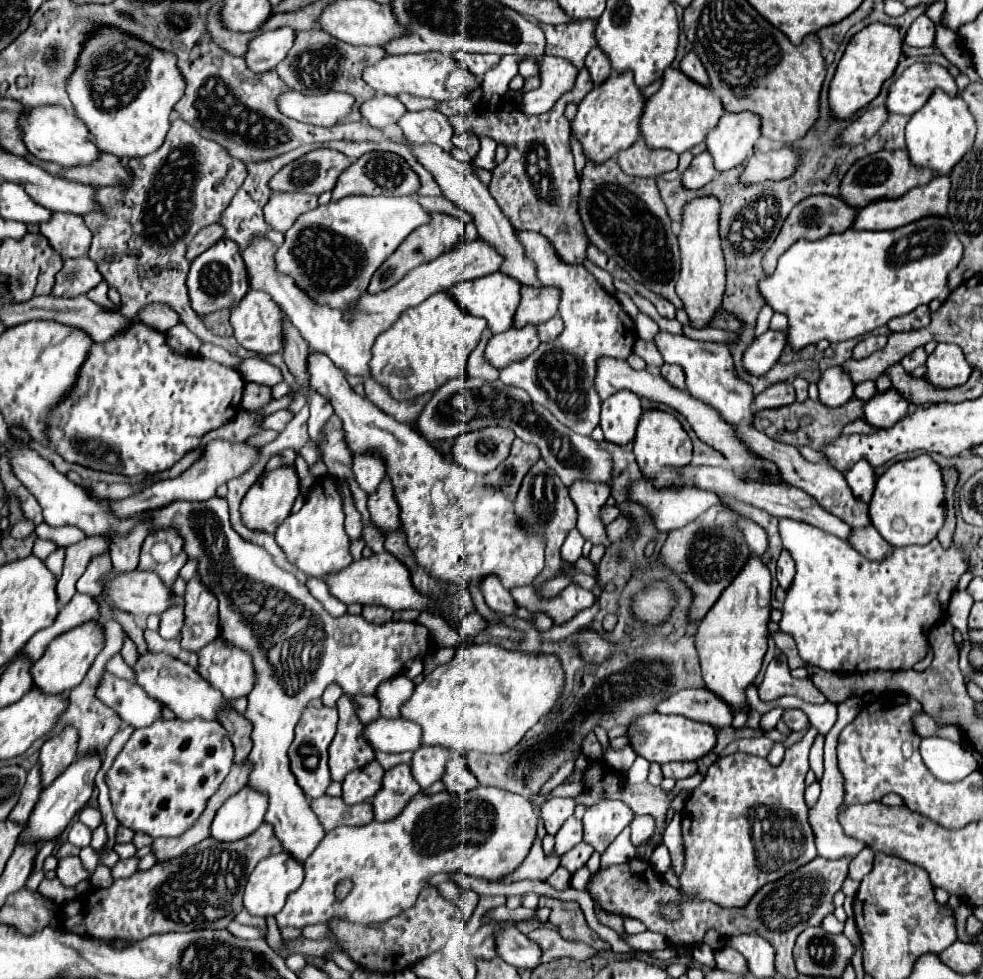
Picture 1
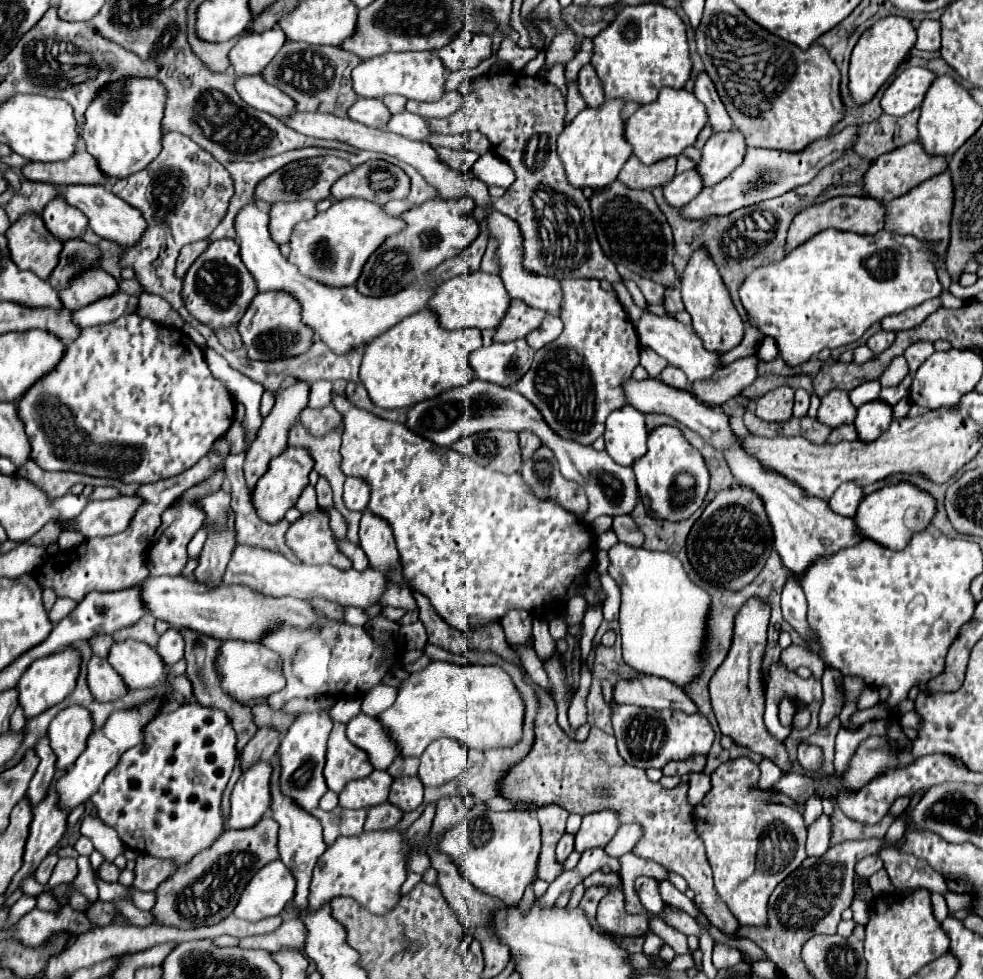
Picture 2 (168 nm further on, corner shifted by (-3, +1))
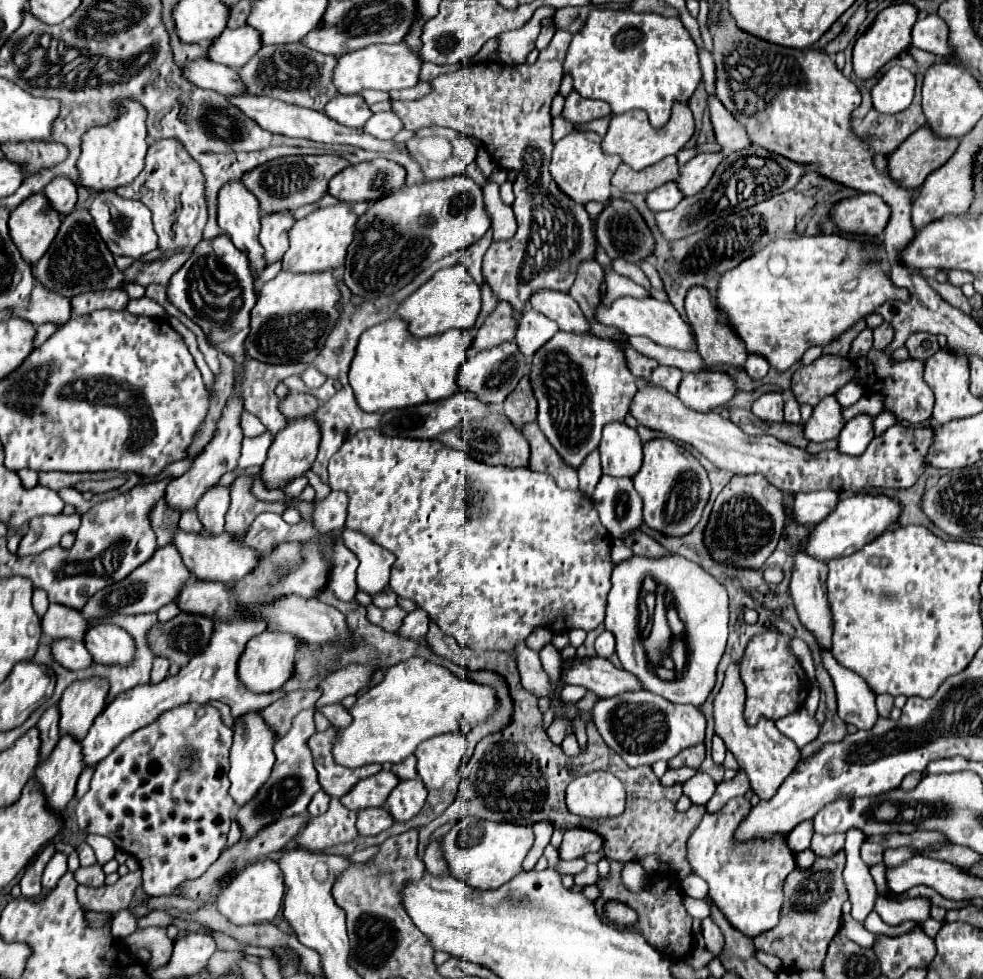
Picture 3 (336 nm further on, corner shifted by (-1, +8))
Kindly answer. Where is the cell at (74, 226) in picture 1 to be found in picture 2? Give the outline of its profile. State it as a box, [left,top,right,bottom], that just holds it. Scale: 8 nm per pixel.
[42,197,88,241]

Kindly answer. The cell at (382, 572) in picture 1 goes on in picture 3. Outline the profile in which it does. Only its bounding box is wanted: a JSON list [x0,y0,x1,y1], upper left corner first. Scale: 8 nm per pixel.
[174,530,262,582]

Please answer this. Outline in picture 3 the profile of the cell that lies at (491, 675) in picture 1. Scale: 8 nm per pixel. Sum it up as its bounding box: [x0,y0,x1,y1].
[332,658,498,768]

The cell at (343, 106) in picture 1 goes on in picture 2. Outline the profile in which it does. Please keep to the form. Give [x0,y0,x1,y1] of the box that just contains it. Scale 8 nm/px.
[236,75,294,117]

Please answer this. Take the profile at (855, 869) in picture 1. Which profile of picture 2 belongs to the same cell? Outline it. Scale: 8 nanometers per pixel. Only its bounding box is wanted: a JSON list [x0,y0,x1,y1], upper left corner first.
[856,855,882,877]

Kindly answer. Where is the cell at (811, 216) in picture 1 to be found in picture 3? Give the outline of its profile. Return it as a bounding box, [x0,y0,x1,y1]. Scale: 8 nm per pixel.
[830,194,890,236]

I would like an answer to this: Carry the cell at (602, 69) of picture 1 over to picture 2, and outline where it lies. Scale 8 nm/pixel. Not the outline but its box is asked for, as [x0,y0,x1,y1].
[578,63,604,109]

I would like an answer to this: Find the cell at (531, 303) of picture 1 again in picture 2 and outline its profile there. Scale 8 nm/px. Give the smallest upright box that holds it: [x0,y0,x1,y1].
[492,301,546,343]

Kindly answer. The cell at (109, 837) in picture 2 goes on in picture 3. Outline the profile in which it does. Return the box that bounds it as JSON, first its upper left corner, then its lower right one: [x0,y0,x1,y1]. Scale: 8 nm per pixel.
[86,834,116,864]

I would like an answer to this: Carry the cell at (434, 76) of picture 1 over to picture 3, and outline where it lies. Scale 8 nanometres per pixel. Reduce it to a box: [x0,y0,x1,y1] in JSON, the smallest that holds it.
[334,44,422,94]

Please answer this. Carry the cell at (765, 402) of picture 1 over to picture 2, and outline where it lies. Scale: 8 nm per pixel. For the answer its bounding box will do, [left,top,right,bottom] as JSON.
[756,387,794,423]

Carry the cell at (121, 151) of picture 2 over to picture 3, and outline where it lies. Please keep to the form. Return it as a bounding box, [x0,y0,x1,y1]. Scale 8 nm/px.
[76,98,148,192]

